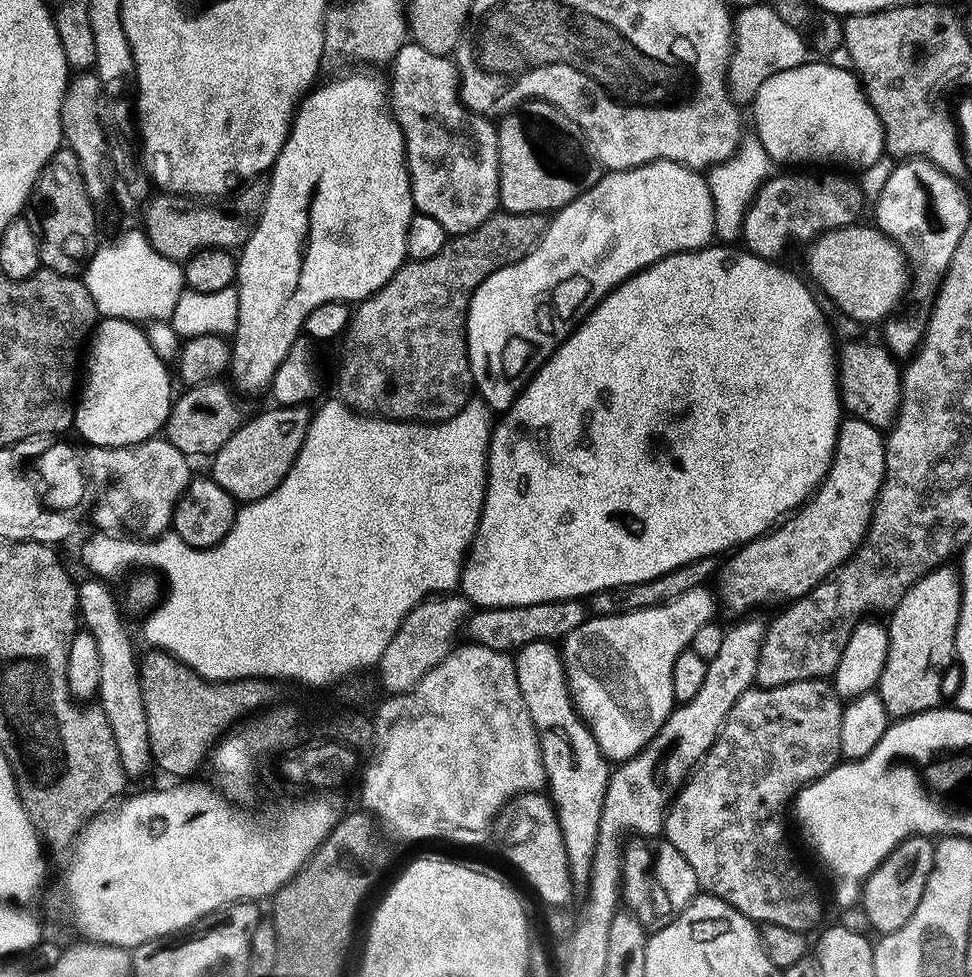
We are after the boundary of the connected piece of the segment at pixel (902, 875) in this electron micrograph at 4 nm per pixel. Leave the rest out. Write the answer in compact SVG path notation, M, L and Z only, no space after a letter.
M908 836L869 874L862 889L862 909L877 933L893 932L910 922L914 910L918 910L918 902L922 902L926 880L935 863L934 854L929 837Z

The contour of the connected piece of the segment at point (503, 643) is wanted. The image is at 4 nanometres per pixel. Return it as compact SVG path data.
M579 599L551 600L538 602L530 606L510 606L509 608L481 608L473 611L468 618L466 632L469 632L475 643L493 648L499 652L511 653L517 648L526 646L526 642L535 640L563 641L572 630L582 626L590 616L589 609L584 608Z

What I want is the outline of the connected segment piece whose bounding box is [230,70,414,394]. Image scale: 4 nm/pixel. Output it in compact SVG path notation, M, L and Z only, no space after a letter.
M354 70L352 74L342 76L324 85L317 85L309 91L300 101L287 142L282 146L275 164L270 169L272 181L267 181L264 203L258 213L258 219L254 227L248 233L248 240L238 252L236 261L236 277L234 287L238 298L238 314L236 315L236 330L231 333L232 362L230 365L231 383L237 393L264 392L272 387L272 380L279 364L283 362L291 347L301 339L304 332L304 323L310 314L318 306L322 306L331 300L345 302L359 302L372 296L400 267L405 264L408 251L406 250L406 230L410 226L410 218L414 215L412 202L412 183L408 177L408 153L404 150L404 131L396 120L390 103L390 90L387 81L384 81L370 70Z

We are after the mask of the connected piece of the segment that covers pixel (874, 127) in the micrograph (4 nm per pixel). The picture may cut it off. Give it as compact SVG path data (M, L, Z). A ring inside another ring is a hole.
M805 62L794 69L774 74L757 93L754 99L755 135L773 161L780 163L781 160L784 164L820 164L823 160L833 160L836 164L857 164L857 169L863 170L885 155L884 126L880 114L866 95L861 81L845 68Z

